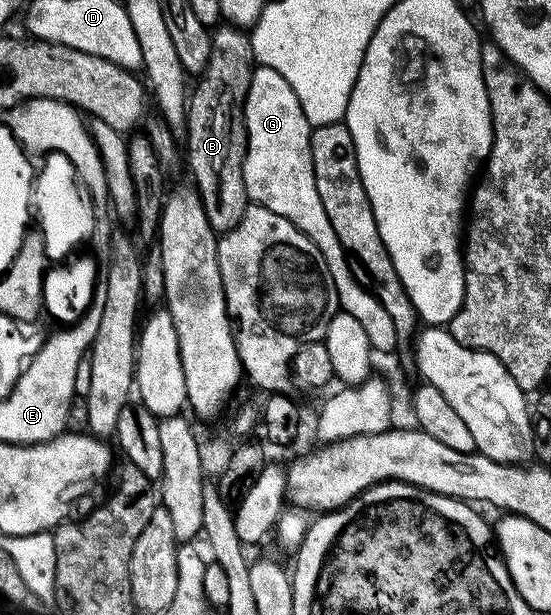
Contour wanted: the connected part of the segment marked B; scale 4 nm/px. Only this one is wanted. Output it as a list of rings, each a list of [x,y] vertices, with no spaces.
[[[220,25],[211,32],[209,61],[203,74],[199,76],[200,84],[191,88],[187,96],[188,121],[188,167],[192,170],[191,182],[194,190],[200,195],[206,217],[212,230],[223,233],[234,229],[238,221],[242,221],[242,213],[250,206],[250,200],[244,184],[244,154],[248,148],[248,130],[244,127],[244,102],[250,89],[254,59],[252,40],[243,30],[234,25]]]

